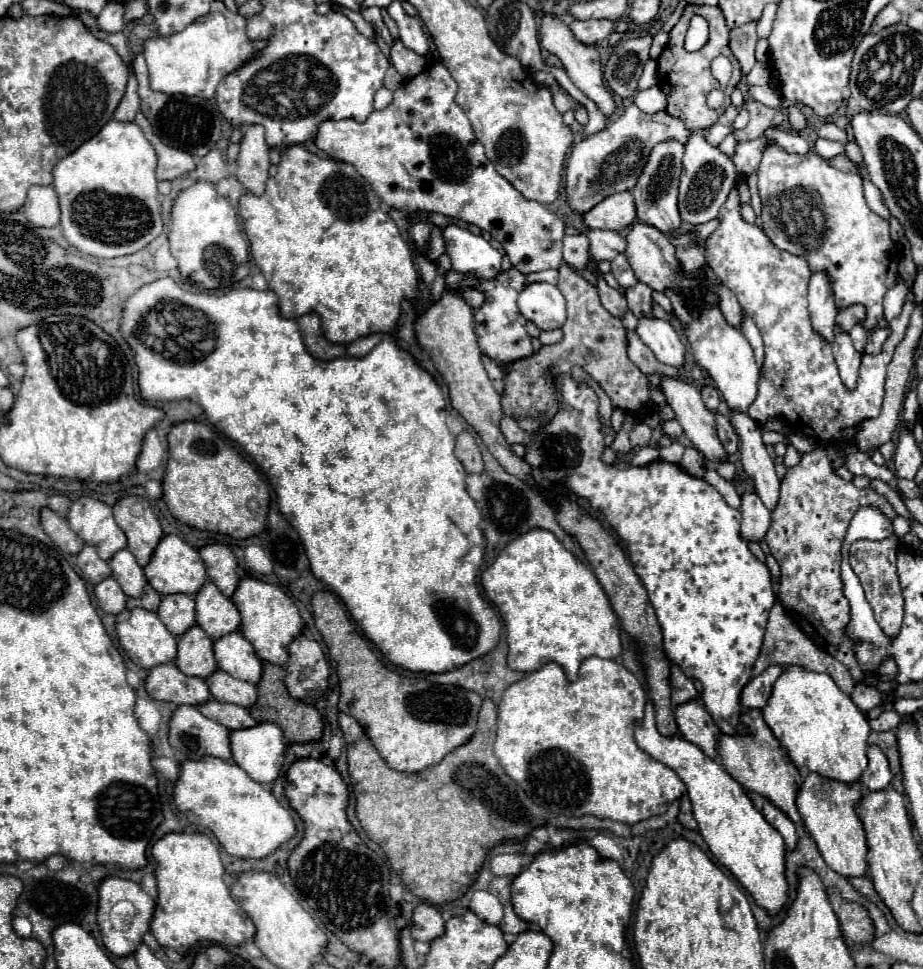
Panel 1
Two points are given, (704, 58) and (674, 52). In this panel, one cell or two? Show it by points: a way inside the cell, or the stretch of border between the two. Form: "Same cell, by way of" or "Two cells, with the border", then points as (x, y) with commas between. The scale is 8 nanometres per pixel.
Same cell, by way of (678, 53)

